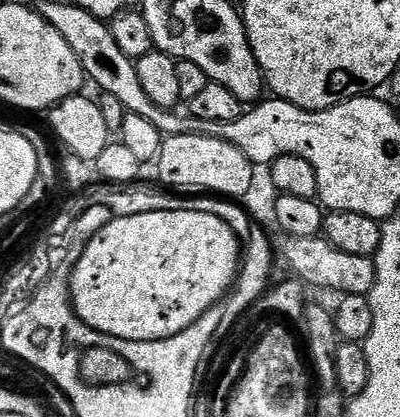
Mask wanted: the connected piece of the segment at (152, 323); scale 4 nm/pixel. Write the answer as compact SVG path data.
M144 212L140 216L115 217L86 244L83 256L75 264L71 272L70 303L88 328L107 334L112 340L152 344L184 332L204 312L219 305L231 293L243 257L244 246L236 232L215 214Z

